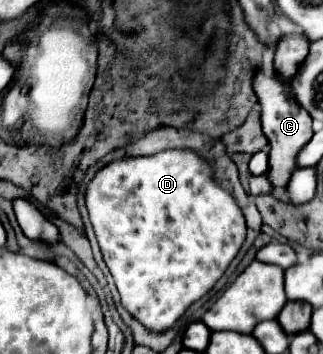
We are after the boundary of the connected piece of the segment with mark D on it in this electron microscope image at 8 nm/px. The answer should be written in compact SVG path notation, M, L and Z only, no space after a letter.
M170 149L152 157L126 157L100 169L88 183L86 207L104 261L126 311L148 331L166 333L224 275L246 239L246 221L234 199L214 183L212 169L196 153Z

